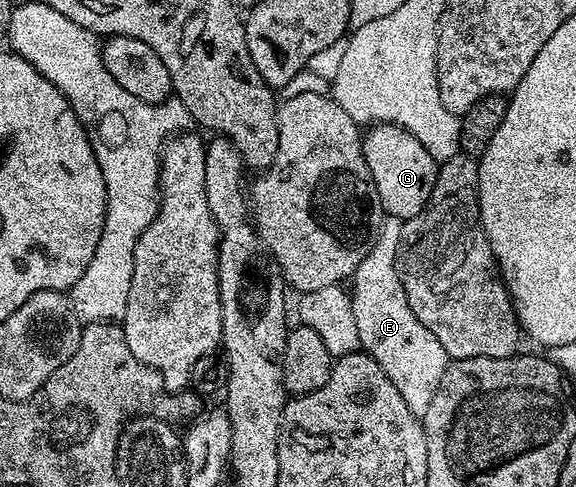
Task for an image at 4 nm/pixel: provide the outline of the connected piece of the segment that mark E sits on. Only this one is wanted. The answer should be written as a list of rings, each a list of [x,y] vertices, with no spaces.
[[[387,217],[385,221],[383,226],[381,223],[377,227],[374,247],[353,272],[352,312],[359,329],[361,349],[370,354],[372,360],[380,364],[384,376],[396,384],[396,392],[400,392],[404,404],[408,404],[408,412],[421,416],[428,412],[428,404],[432,404],[432,396],[436,396],[436,388],[440,388],[440,380],[452,359],[440,340],[416,320],[416,312],[412,312],[412,304],[408,304],[408,296],[404,296],[404,284],[398,275],[398,245],[403,219]]]

